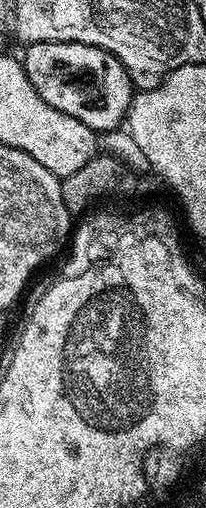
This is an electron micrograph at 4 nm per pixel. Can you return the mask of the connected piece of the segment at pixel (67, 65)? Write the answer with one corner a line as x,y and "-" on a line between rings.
31,43
24,48
24,51
23,66
31,85
37,94
43,97
43,101
47,101
64,115
75,117
83,125
98,133
111,130
113,123
119,122
120,119
122,122
126,118
135,87
129,84
131,75
124,67
117,65
114,66
114,71
109,71
110,60
104,51
82,43

